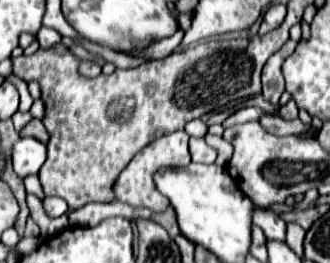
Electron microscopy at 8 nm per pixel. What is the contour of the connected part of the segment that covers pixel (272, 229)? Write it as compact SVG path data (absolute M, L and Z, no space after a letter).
M255 211L253 215L253 223L259 225L263 229L263 233L267 235L267 239L271 241L285 241L285 233L287 233L287 225L285 221L271 211Z

